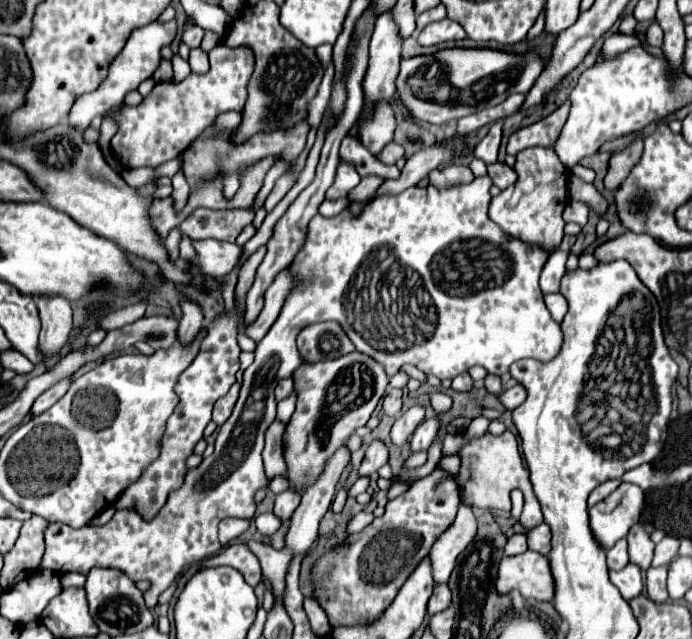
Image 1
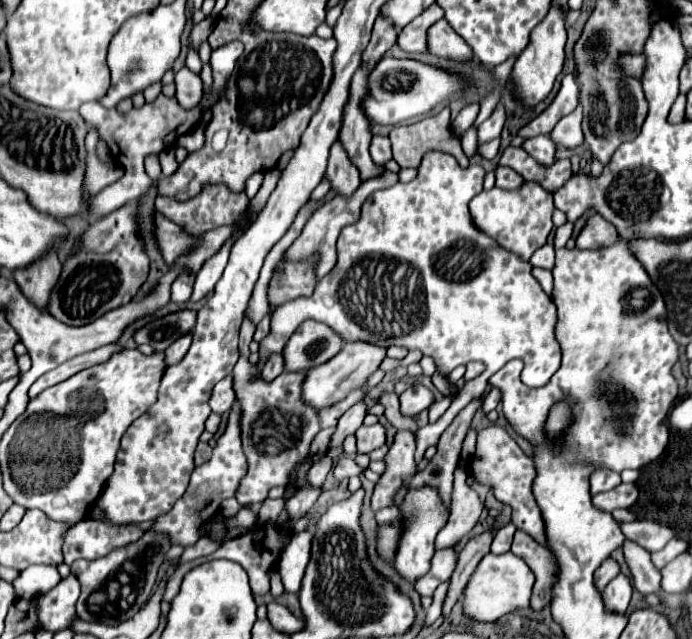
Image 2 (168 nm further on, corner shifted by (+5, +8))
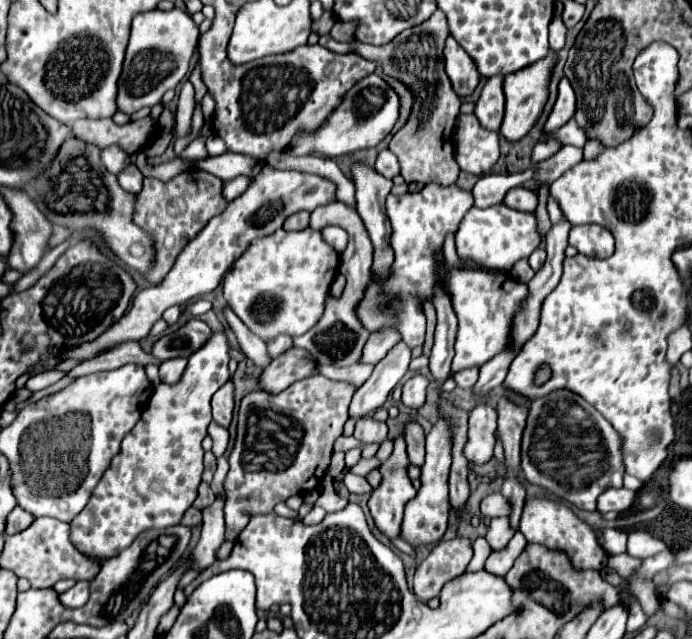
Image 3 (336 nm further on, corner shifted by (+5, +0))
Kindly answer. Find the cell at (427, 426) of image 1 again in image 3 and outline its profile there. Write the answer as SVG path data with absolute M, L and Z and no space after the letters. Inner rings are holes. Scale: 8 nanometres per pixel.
M400 435L396 441L394 441L394 451L392 455L382 461L380 465L380 473L382 473L382 483L372 491L372 497L368 501L368 507L370 507L370 513L374 517L374 523L376 527L386 535L386 537L398 537L400 533L400 523L402 523L402 513L404 513L404 505L416 495L416 489L408 477L408 455L406 455L406 443L404 443L404 437Z

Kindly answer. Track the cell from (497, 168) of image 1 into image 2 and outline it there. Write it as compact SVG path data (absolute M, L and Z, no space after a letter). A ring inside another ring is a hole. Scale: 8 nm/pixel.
M498 165L494 169L494 173L496 173L496 187L500 187L500 189L512 191L512 189L522 187L522 183L524 183L522 175L520 173L514 173L514 169L506 169L506 167L500 167Z

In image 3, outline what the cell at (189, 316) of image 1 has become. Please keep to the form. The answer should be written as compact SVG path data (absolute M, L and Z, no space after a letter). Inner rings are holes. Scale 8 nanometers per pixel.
M176 357L176 359L170 359L170 361L162 361L162 365L160 365L160 379L164 383L178 381L182 371L184 371L184 367L186 367L186 363L188 361L182 359L182 357Z

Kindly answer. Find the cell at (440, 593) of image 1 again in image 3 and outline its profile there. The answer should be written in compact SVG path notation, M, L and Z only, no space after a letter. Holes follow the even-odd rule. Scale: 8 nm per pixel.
M464 537L438 543L414 573L416 597L420 601L438 597L448 581L464 573L470 557L472 557L472 543Z

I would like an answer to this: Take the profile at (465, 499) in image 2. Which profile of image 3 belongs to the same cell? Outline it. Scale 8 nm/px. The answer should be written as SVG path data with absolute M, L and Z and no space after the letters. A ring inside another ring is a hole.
M494 493L490 497L486 497L480 505L482 515L492 515L492 517L502 517L510 513L510 505L508 501L502 497L502 493Z

